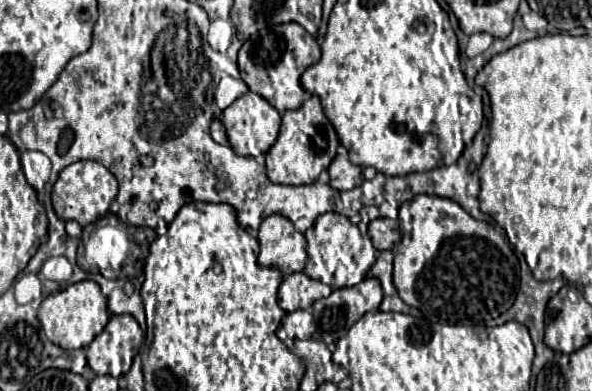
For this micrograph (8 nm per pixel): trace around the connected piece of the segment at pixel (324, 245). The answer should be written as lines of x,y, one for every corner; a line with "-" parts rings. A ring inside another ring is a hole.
323,213
321,217
317,217
315,225
305,231
305,237
307,237
308,259
303,272
309,275
311,279
317,279
317,281
321,279
331,289
357,285
357,279
361,279
361,273
363,273
363,279
365,279
367,271
375,263
377,251
373,249
373,245
369,241
361,239
363,235
359,233
359,227
353,225
345,215
-
333,273
335,273
335,277
333,277

